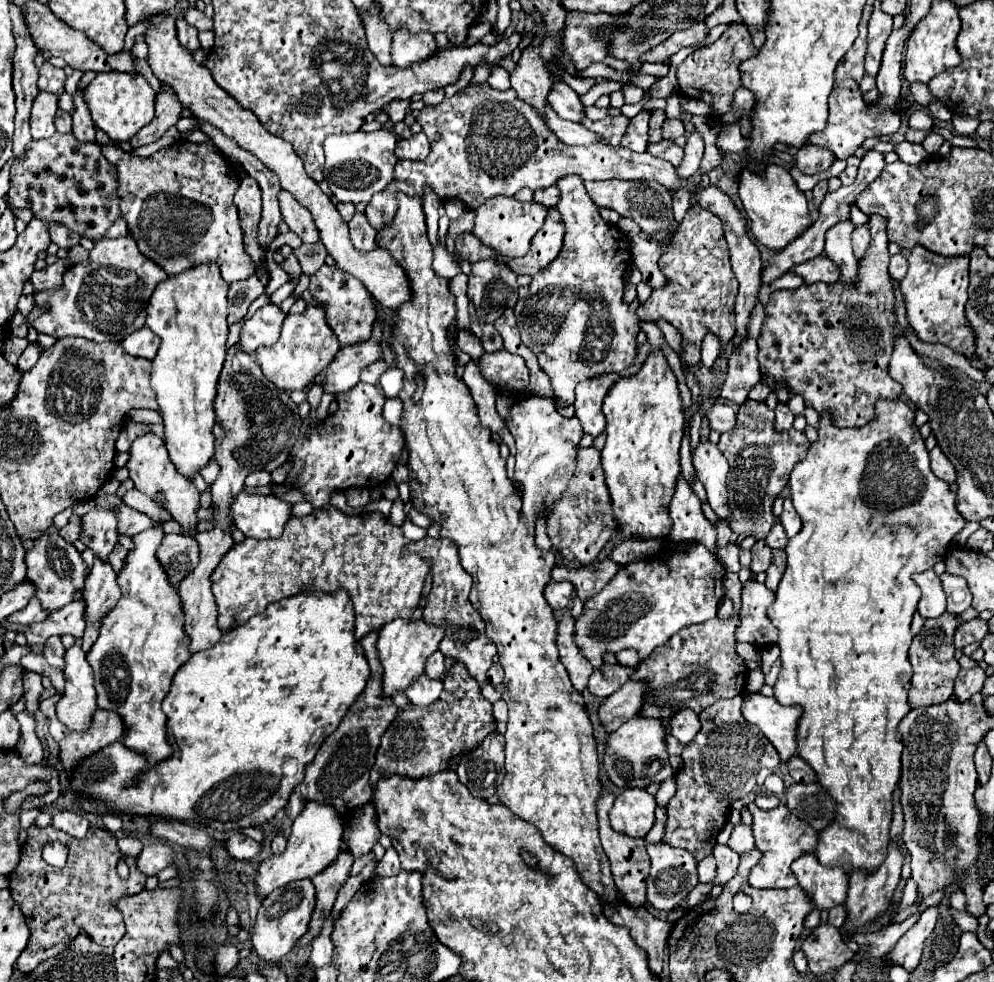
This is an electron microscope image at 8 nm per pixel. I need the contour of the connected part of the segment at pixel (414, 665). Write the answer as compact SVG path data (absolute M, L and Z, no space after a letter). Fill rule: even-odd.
M393 620L379 630L377 652L383 666L383 698L391 698L395 692L405 692L413 684L413 680L425 672L425 660L439 648L443 636L445 632L441 626L431 626L423 620Z

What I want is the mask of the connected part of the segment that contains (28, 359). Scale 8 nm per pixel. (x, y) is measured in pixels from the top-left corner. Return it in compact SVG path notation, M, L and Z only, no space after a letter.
M31 342L25 350L23 350L23 354L21 354L21 358L19 358L19 364L17 364L17 368L19 370L29 370L29 368L33 368L35 366L35 362L39 360L39 356L41 356L41 344L39 342Z

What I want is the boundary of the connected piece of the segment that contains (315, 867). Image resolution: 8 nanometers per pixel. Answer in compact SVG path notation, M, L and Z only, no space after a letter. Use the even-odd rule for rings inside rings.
M309 800L309 804L305 804L303 812L293 822L285 852L281 856L271 856L261 862L257 874L259 896L265 898L279 886L285 886L301 878L313 878L317 872L321 872L321 868L327 868L331 860L337 858L337 852L341 852L343 848L341 836L343 836L343 816L337 812L337 808L333 804L325 802L319 804L315 800Z

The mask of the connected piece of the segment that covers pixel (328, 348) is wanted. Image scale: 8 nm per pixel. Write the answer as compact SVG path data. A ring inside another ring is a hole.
M307 306L307 310L297 316L289 314L283 322L281 338L277 340L277 344L273 344L273 348L257 348L255 358L271 384L285 392L307 390L313 384L315 376L321 374L335 358L341 346L333 330L327 326L323 314L325 310L321 306Z

